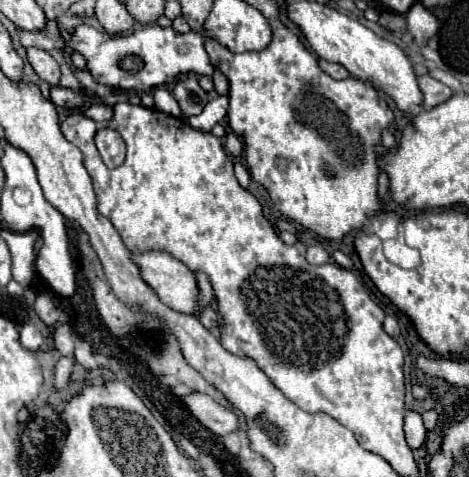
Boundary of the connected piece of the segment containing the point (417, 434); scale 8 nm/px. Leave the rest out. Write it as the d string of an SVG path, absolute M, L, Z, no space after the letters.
M406 412L406 420L404 420L404 434L406 434L406 442L412 450L420 450L424 440L426 440L426 428L422 424L422 416L418 412Z

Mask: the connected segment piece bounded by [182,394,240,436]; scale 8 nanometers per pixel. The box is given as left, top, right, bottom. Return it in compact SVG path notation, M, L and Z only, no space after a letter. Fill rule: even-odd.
M190 394L182 400L188 406L188 410L194 414L194 418L218 436L234 434L236 428L240 426L240 418L232 410L220 406L206 394Z

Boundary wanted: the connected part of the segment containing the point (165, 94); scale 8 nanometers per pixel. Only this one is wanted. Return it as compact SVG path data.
M156 88L154 90L154 102L156 102L158 110L162 110L162 112L166 112L170 116L180 116L180 106L166 88Z

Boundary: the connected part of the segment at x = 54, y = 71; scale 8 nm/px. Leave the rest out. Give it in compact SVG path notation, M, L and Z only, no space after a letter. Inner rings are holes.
M28 48L28 62L32 64L32 68L36 70L36 74L46 80L48 84L52 86L58 86L58 80L60 80L60 68L58 68L58 62L46 52L46 50L40 50L40 48Z

